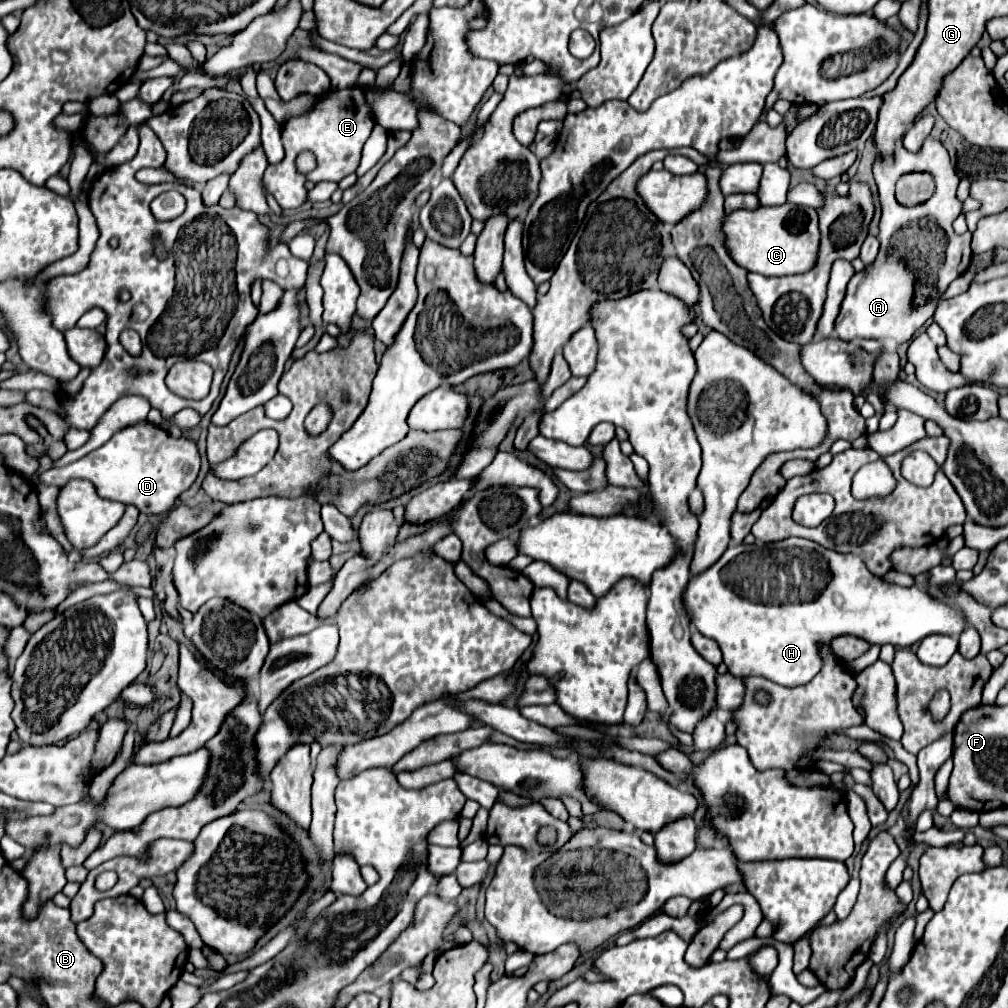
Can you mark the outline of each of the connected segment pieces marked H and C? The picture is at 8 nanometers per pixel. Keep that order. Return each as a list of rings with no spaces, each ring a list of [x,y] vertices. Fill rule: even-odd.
[[[739,544],[739,546],[729,546],[725,554],[709,566],[705,572],[691,576],[685,592],[683,592],[683,606],[689,612],[691,626],[695,626],[703,636],[713,638],[721,652],[723,652],[723,662],[727,664],[729,672],[733,676],[763,676],[775,684],[781,686],[801,686],[807,684],[819,670],[821,670],[821,658],[817,656],[817,646],[819,644],[829,644],[833,636],[841,634],[853,634],[863,638],[869,644],[893,644],[897,648],[909,648],[911,644],[923,640],[929,634],[961,634],[965,628],[965,622],[961,614],[949,606],[943,600],[931,598],[925,594],[921,588],[911,586],[903,588],[897,584],[887,584],[881,578],[873,576],[865,564],[857,556],[841,556],[837,552],[825,550],[823,546],[815,544],[813,552],[825,560],[827,572],[829,572],[829,582],[821,588],[821,592],[809,600],[809,602],[771,602],[767,596],[763,598],[761,594],[761,584],[759,584],[759,594],[757,594],[757,584],[751,576],[751,572],[757,572],[757,556],[767,556],[765,548],[763,552],[751,550],[751,546]]]
[[[787,202],[781,206],[759,206],[755,210],[739,208],[725,214],[721,232],[729,256],[747,272],[757,272],[763,276],[801,274],[813,268],[813,260],[817,260],[817,212],[807,206]]]

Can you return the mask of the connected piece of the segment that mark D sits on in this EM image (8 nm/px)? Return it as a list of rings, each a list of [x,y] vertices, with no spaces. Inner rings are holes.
[[[141,420],[127,428],[121,428],[111,436],[107,444],[89,452],[81,460],[63,468],[51,468],[41,476],[41,484],[65,486],[71,478],[89,480],[97,494],[105,500],[115,500],[135,506],[141,514],[167,514],[175,500],[191,488],[201,468],[201,456],[197,444],[189,438],[173,438],[163,428]]]

